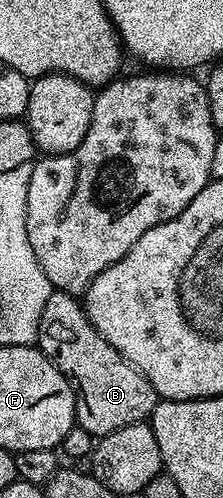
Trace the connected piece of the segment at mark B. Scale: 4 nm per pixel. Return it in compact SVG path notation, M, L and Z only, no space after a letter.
M53 291L50 299L46 299L36 341L39 349L71 381L76 391L76 424L90 431L93 438L151 418L158 400L154 387L98 332L73 294Z

